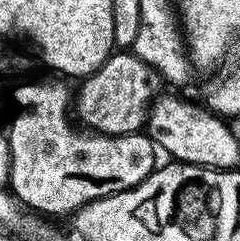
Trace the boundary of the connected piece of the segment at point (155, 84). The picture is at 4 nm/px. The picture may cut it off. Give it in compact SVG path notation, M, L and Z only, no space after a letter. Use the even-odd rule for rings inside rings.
M113 52L102 68L88 75L79 86L80 91L74 94L75 121L98 134L122 136L138 134L145 129L148 112L161 93L162 79L150 64L144 63L134 53Z

